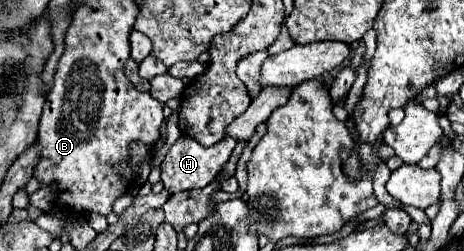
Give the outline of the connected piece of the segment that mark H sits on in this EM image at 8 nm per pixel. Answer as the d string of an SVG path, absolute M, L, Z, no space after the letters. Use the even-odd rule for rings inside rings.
M182 135L170 147L170 151L168 151L168 155L164 157L164 163L162 163L162 183L164 183L166 191L168 193L180 193L180 191L206 187L222 171L224 163L228 161L228 157L234 151L234 147L236 147L234 139L222 139L212 147L202 147L198 141Z

